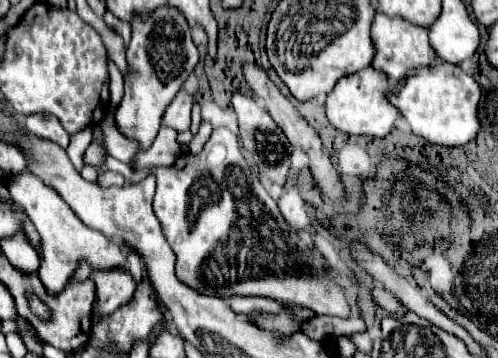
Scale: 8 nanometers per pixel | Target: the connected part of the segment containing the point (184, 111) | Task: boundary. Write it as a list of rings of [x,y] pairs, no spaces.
[[[185,87],[175,95],[175,99],[169,103],[165,115],[163,115],[163,125],[173,127],[177,131],[187,131],[191,125],[191,109],[195,103],[195,95],[189,93]]]

